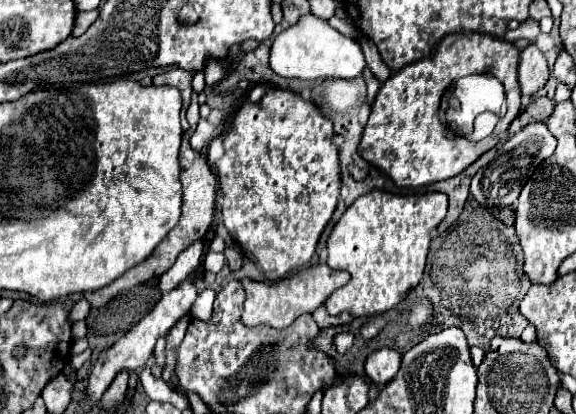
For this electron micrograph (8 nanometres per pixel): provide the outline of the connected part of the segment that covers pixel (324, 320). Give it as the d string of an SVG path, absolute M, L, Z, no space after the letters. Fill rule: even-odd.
M320 305L314 313L312 313L314 321L318 323L320 329L326 329L326 327L332 327L332 325L344 325L344 323L350 323L354 319L352 313L340 313L340 315L330 315L326 311L324 305Z

